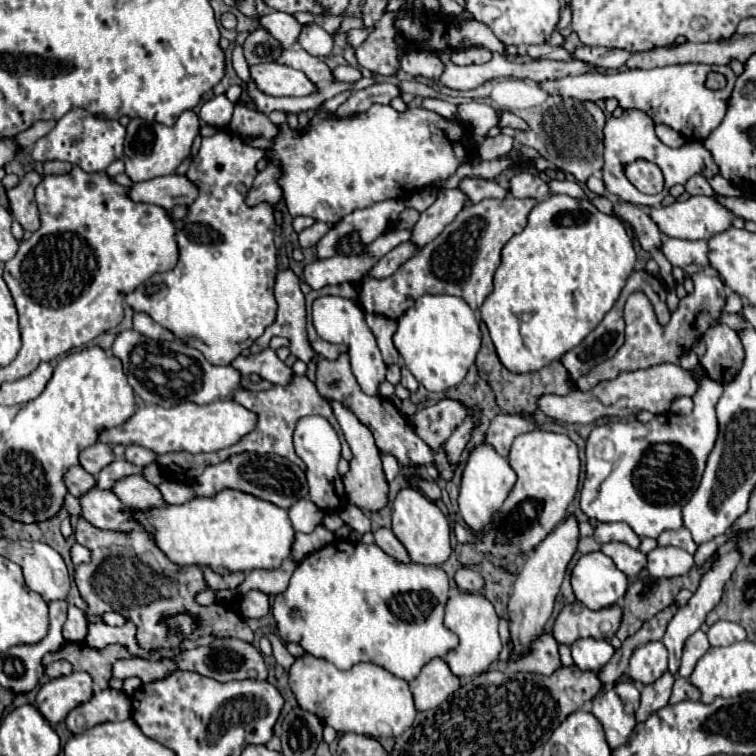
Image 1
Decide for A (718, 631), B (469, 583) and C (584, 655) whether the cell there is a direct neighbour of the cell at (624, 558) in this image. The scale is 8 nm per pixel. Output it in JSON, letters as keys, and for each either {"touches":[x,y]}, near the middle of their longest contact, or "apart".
{"A":"apart","B":"apart","C":"apart"}

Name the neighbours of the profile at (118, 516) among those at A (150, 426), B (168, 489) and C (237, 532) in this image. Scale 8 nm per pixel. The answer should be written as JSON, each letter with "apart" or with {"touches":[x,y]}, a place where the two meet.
{"A":"apart","B":"apart","C":{"touches":[132,518]}}

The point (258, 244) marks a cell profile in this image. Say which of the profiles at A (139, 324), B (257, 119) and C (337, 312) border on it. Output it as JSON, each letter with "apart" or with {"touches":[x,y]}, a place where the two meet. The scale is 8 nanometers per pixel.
{"A":{"touches":[156,322]},"B":{"touches":[236,133]},"C":"apart"}

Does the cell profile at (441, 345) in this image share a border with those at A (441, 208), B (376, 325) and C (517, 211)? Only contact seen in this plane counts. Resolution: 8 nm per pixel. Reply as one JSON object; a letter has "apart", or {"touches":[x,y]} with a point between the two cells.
{"A":"apart","B":{"touches":[394,343]},"C":{"touches":[439,293]}}

